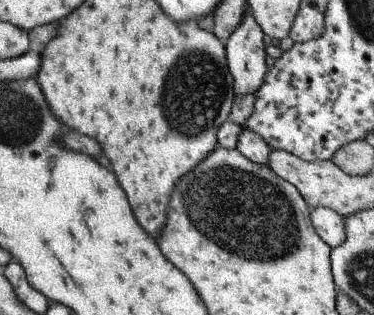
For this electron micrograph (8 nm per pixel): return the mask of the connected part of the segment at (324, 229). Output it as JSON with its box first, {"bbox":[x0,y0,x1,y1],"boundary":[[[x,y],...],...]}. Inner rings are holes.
{"bbox":[309,206,345,249],"boundary":[[[315,206],[313,212],[309,213],[309,221],[319,239],[330,249],[343,243],[345,239],[344,218],[336,211]]]}

